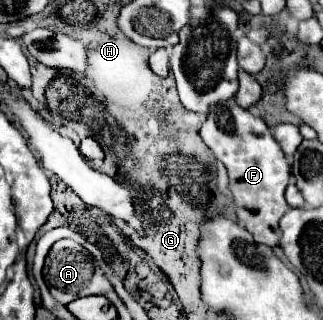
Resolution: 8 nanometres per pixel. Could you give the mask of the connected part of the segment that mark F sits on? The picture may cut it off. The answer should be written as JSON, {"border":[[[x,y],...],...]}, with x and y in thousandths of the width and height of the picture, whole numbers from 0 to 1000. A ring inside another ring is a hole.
{"border":[[[703,313],[653,338],[622,400],[622,431],[666,494],[703,525],[740,700],[752,700],[802,763],[827,763],[839,775],[858,769],[870,744],[864,688],[895,656],[895,638],[882,631],[882,588],[895,575],[901,519],[833,394],[771,344],[746,338],[728,313]]]}

